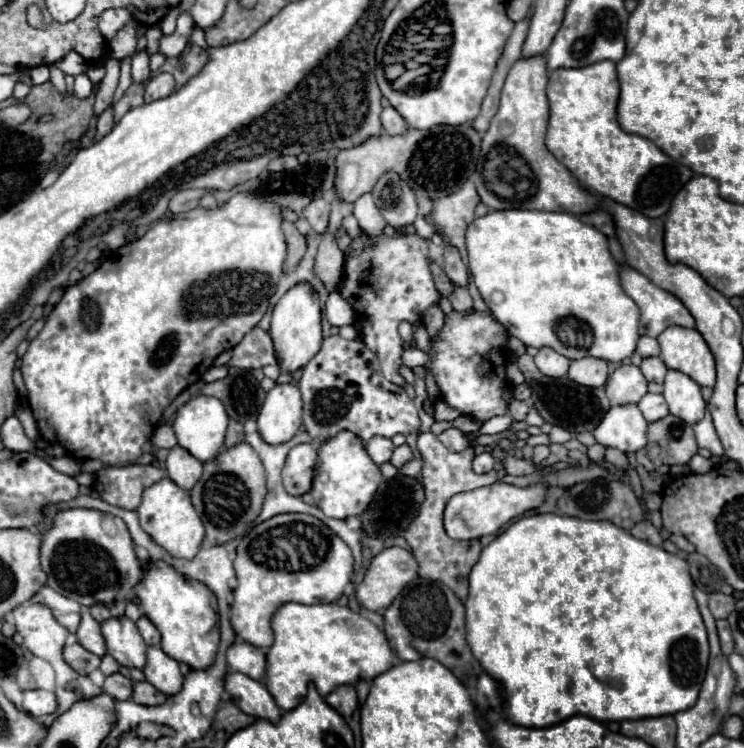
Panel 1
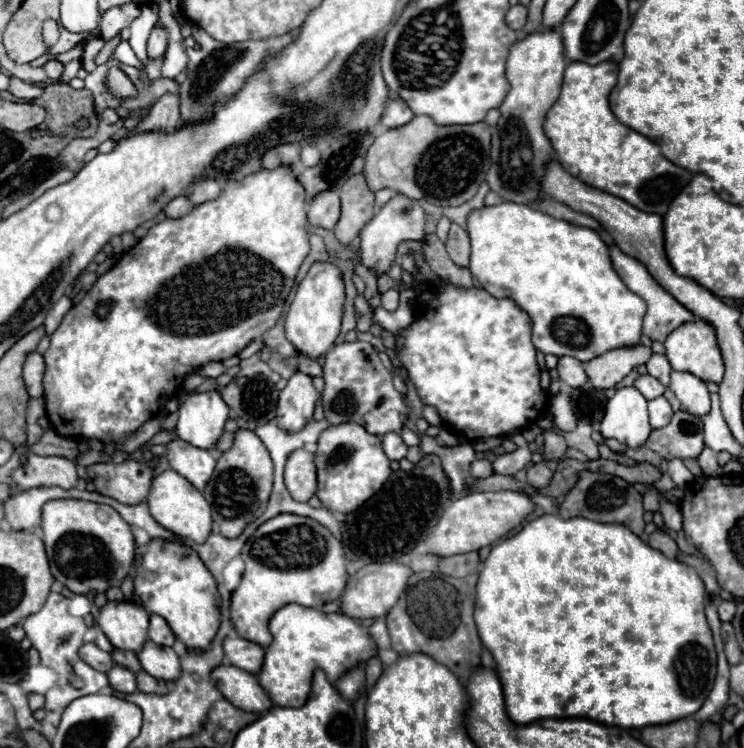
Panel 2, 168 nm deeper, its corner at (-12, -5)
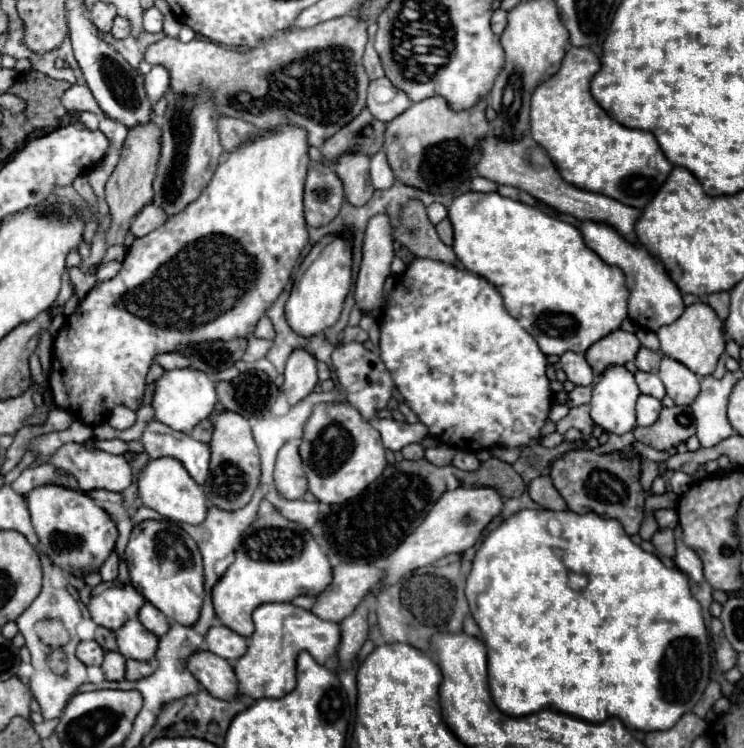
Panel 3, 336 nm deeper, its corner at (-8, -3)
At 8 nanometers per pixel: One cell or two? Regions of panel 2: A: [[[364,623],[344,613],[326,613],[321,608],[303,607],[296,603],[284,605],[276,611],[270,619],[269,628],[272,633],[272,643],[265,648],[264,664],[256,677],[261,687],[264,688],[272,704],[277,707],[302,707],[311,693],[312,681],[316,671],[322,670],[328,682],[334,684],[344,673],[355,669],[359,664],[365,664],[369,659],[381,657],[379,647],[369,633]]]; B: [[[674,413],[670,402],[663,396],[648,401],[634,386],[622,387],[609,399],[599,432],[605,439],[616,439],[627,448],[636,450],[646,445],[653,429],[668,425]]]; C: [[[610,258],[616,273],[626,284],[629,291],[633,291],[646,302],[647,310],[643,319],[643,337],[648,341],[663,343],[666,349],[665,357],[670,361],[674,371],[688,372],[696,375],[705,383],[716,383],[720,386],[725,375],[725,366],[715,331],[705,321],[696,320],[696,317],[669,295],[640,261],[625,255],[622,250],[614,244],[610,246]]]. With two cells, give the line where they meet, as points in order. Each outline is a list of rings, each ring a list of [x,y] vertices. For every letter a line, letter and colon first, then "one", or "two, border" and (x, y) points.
A: one
B: two, border (648, 401), (648, 420), (653, 428)
C: two, border (695, 320), (680, 324), (664, 340), (663, 344)

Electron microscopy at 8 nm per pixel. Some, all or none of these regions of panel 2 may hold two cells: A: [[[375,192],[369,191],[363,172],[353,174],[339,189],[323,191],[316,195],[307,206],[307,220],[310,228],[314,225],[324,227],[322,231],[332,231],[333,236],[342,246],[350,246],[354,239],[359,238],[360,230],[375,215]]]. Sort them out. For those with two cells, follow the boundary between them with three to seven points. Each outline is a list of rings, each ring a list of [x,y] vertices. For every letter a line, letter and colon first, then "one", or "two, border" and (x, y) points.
A: two, border (338, 189), (340, 214), (333, 230)

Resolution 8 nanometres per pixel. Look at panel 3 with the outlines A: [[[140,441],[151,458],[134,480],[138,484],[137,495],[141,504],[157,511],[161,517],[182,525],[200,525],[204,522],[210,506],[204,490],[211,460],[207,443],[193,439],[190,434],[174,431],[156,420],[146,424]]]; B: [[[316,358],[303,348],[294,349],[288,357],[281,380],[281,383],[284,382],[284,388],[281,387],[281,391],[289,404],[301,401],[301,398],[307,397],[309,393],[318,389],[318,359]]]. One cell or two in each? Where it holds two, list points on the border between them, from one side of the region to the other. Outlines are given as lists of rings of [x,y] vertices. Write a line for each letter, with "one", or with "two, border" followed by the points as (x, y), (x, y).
A: two, border (151, 458), (173, 456), (189, 475), (203, 487)
B: one

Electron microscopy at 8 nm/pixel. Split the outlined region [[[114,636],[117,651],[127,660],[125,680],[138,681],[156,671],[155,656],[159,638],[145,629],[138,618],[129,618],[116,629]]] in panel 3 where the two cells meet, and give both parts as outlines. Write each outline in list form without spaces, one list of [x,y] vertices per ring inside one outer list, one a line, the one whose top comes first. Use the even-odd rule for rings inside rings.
[[[129,618],[124,625],[116,629],[114,636],[117,651],[124,658],[138,661],[155,660],[158,637],[140,624],[138,618]]]
[[[127,659],[125,680],[138,681],[138,679],[149,677],[156,671],[156,668],[157,662],[155,660],[138,661],[137,659]]]

